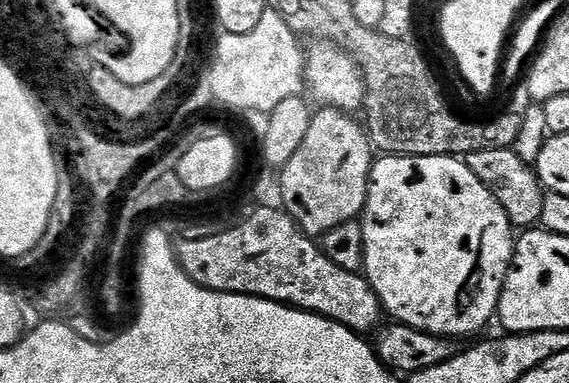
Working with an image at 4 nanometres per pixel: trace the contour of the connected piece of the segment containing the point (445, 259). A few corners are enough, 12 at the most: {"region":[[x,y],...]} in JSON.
{"region":[[373,160],[362,273],[393,322],[497,316],[514,227],[467,160]]}

